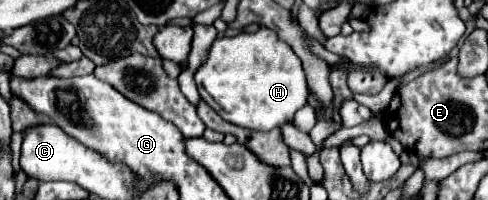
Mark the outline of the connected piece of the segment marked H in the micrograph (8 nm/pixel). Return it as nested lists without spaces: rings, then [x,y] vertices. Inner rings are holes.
[[[271,28],[217,38],[209,48],[207,62],[197,70],[195,82],[199,96],[223,120],[259,132],[269,132],[291,122],[309,96],[299,56]]]

